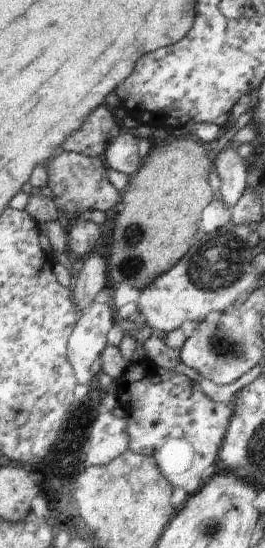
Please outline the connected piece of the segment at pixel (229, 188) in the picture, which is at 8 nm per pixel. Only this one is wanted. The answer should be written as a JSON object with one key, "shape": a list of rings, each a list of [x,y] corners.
{"shape":[[[228,141],[212,161],[212,167],[219,177],[220,199],[229,209],[247,185],[247,170],[243,159],[236,154],[237,147],[238,145]]]}

